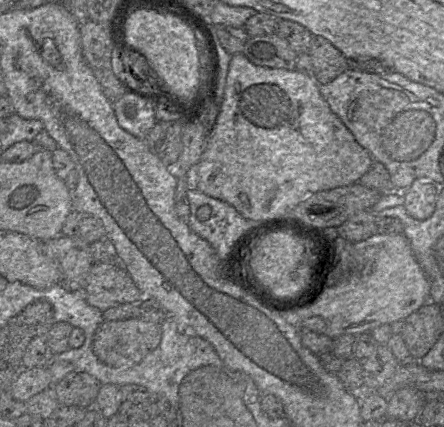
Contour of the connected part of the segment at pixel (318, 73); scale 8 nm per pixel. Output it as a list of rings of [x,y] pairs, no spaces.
[[[312,35],[309,56],[314,79],[319,85],[332,82],[350,67],[350,61],[321,36]]]

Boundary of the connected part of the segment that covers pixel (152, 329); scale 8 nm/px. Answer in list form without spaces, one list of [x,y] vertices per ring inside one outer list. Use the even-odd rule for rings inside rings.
[[[141,318],[126,320],[104,320],[93,337],[93,352],[105,365],[116,369],[129,369],[139,364],[161,341],[159,324]]]

